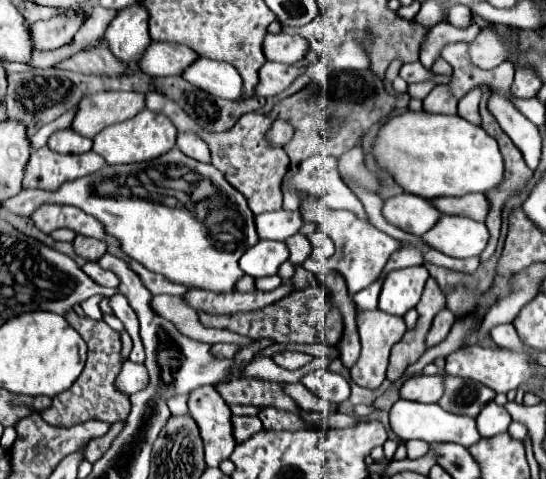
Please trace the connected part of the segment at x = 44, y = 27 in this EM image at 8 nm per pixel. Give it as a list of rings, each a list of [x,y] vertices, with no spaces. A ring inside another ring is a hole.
[[[53,17],[49,21],[29,25],[33,51],[53,51],[67,45],[81,25],[83,21],[75,21],[75,17]]]

